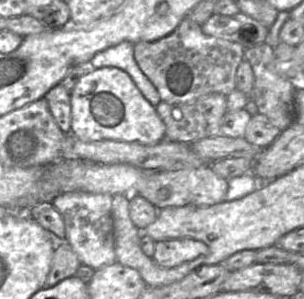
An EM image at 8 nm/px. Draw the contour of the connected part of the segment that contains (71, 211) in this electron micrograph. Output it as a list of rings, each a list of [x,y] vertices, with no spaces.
[[[69,191],[61,193],[51,202],[63,218],[66,242],[80,263],[94,270],[116,261],[112,201],[113,196],[109,194]]]

